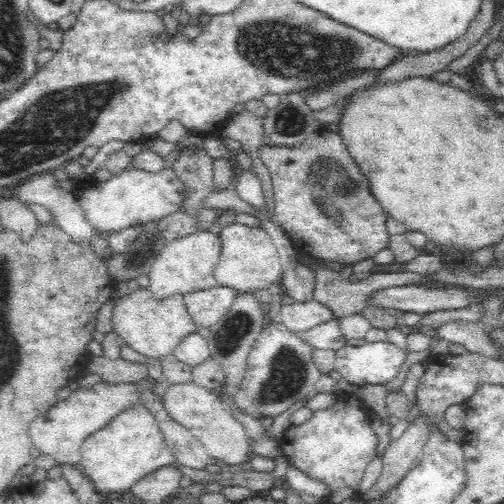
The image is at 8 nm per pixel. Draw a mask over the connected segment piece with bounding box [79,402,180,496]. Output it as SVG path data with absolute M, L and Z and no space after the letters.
M142 402L122 410L106 426L88 436L80 444L80 450L79 468L102 495L121 493L128 496L132 486L146 474L166 465L180 466L166 445L155 416Z

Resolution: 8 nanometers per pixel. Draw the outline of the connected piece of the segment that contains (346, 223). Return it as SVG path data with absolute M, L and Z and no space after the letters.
M319 130L300 144L291 147L276 146L265 141L259 148L260 160L270 171L274 188L274 222L292 239L298 252L307 256L354 263L371 258L389 245L389 232L385 227L388 214L380 208L368 188L368 180L350 158L350 153L336 132Z

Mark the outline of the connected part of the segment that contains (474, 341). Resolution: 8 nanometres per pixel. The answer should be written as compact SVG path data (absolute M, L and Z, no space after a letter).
M454 320L438 326L436 331L440 338L449 341L450 344L460 344L466 347L466 350L482 356L500 358L500 348L493 346L479 323Z

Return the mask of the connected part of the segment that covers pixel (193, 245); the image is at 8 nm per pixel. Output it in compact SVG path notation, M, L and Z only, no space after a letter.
M198 230L182 238L167 241L156 260L152 263L148 289L154 300L162 300L174 294L188 294L218 286L213 270L221 255L219 235L210 231Z

